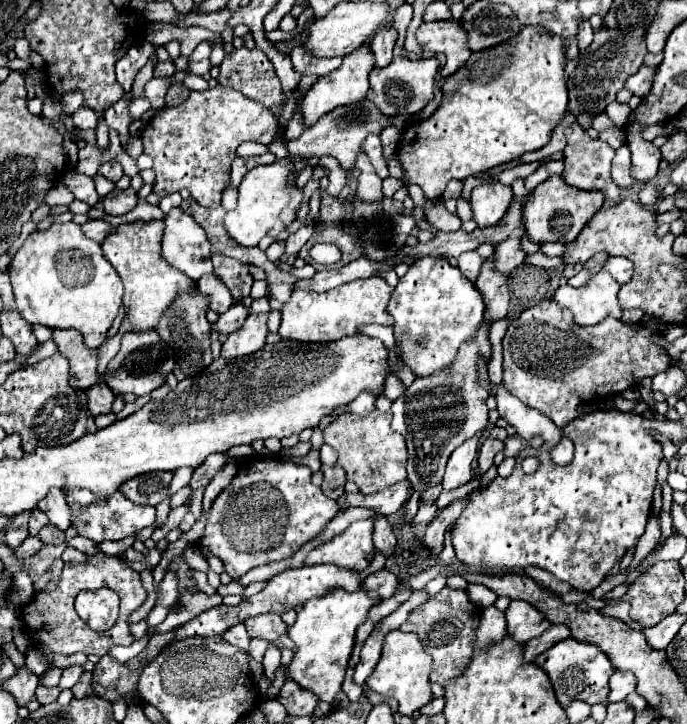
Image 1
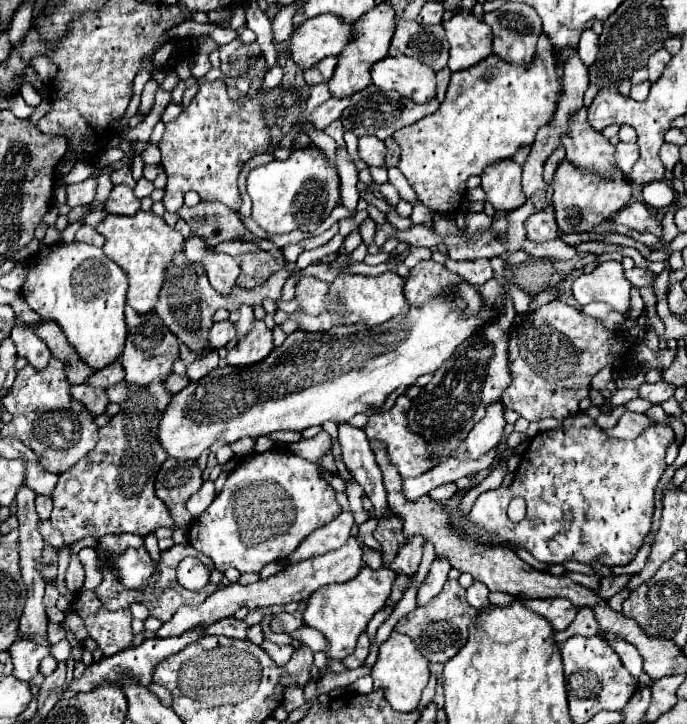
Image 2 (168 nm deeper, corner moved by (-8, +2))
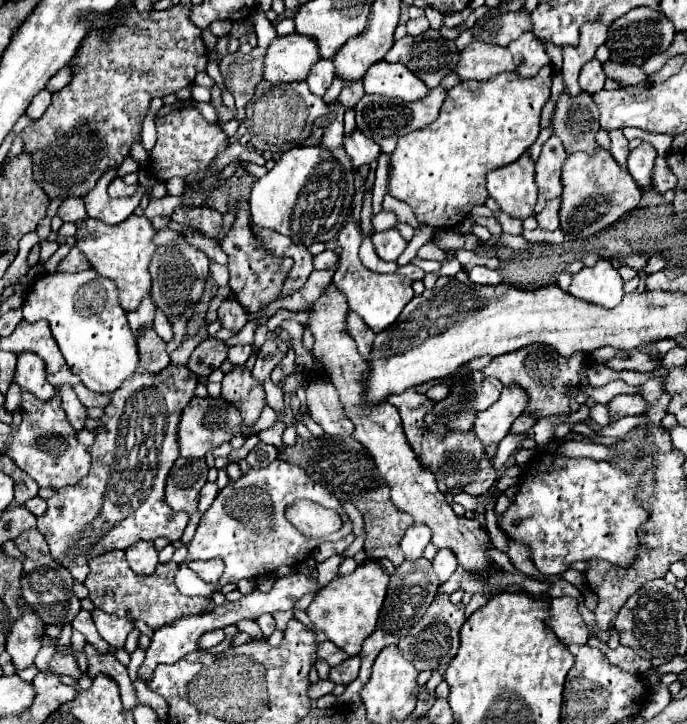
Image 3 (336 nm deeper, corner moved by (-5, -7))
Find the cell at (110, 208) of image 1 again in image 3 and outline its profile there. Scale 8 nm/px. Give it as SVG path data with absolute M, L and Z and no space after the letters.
M111 167L99 179L97 188L93 188L93 190L83 198L89 218L103 220L105 224L121 224L121 222L127 220L127 218L135 212L135 208L139 206L141 196L145 194L143 188L139 188L131 198L111 198L111 196L107 194L108 181L112 181L117 177L117 171L117 168Z

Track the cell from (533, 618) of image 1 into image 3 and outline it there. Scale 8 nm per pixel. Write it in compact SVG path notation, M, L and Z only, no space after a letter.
M553 598L549 604L551 618L545 624L557 634L563 644L585 644L589 638L587 624L581 620L577 610L577 600L573 598Z

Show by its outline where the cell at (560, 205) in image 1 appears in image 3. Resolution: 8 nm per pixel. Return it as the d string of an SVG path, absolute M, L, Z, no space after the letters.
M597 148L595 156L587 156L585 152L571 154L563 164L561 182L563 182L559 210L561 230L565 234L579 238L591 238L601 230L609 228L611 224L615 224L623 214L627 214L639 204L639 198L643 194L641 188L637 188L631 174L625 168L619 168L611 152L601 148Z

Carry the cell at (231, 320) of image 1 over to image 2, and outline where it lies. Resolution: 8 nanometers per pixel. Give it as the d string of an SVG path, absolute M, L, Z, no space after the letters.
M220 321L220 323L214 323L212 329L210 329L210 337L208 337L208 347L212 351L220 349L220 347L226 347L226 343L230 339L236 337L236 329L230 321Z

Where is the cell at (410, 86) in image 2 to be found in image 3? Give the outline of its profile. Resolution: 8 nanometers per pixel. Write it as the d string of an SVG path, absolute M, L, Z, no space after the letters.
M385 60L373 64L363 76L367 94L381 94L389 98L403 98L405 102L417 102L427 96L429 88L421 78L409 72L403 64L389 64Z

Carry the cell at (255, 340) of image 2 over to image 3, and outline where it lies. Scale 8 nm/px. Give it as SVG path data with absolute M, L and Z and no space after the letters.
M235 364L233 370L225 374L221 386L223 398L241 410L243 424L253 426L265 406L263 384L251 376L251 370L245 364Z

